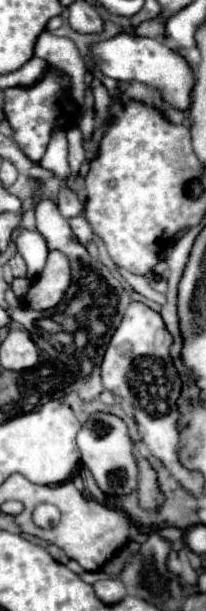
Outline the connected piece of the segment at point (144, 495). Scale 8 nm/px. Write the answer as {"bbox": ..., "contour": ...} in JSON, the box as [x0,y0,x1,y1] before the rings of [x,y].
{"bbox":[138,460,164,508],"contour":[[[138,460],[138,468],[140,468],[140,482],[138,482],[140,506],[158,508],[164,502],[164,496],[156,484],[156,472],[146,460]]]}

